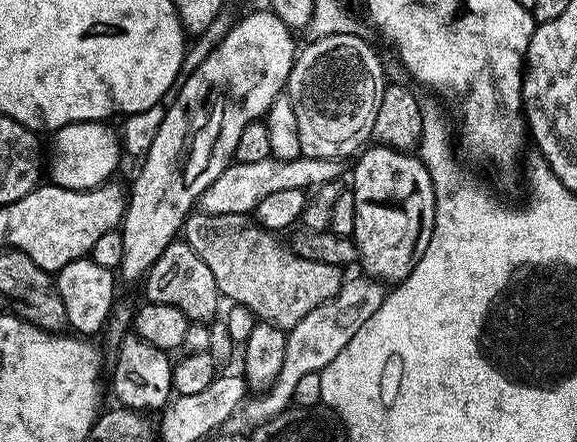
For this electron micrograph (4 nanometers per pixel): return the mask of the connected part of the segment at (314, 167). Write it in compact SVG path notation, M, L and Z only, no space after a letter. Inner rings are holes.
M301 155L297 159L284 160L268 157L257 162L238 163L233 161L203 191L198 201L199 211L210 214L244 214L255 211L259 202L275 191L302 189L314 190L324 183L340 180L347 173L348 166L343 159L310 158Z

